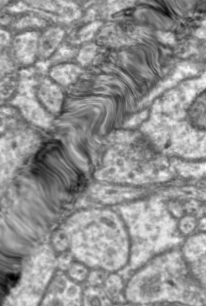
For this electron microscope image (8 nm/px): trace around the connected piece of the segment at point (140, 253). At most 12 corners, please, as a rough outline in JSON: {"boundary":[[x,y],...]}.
{"boundary":[[158,195],[112,207],[130,238],[125,285],[186,237]]}

